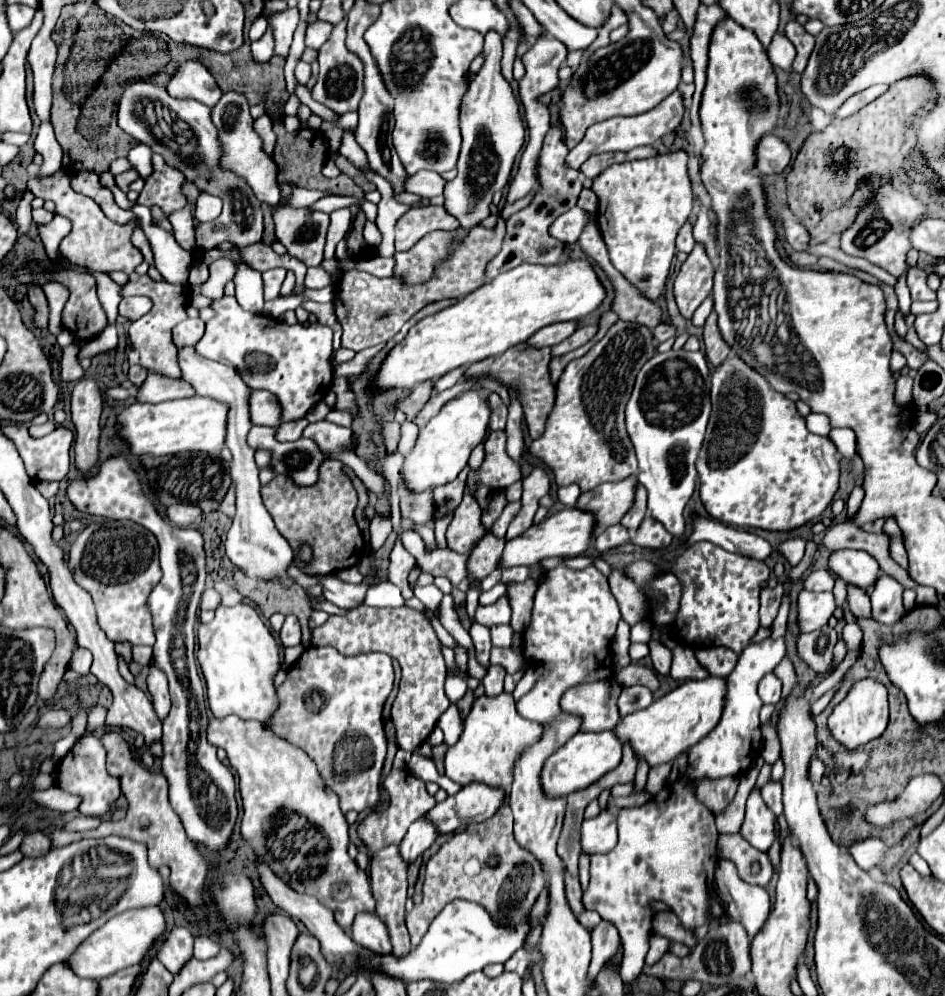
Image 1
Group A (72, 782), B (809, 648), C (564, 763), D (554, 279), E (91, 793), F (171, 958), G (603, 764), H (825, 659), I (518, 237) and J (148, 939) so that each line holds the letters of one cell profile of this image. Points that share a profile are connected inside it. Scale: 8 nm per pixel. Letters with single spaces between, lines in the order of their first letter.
A E
B H
C G
D
F
I
J

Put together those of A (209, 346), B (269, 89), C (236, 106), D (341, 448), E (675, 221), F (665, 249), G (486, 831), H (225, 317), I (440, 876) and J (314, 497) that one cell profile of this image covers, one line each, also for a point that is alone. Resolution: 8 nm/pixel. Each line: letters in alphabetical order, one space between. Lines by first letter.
A H
B
C
D
E F
G I
J

